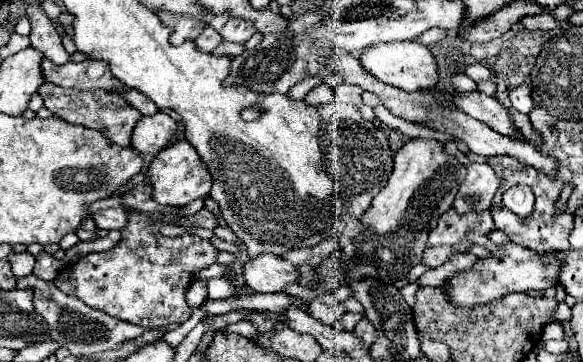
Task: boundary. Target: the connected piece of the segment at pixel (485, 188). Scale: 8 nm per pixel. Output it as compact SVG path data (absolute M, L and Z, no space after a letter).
M467 163L467 175L459 185L453 201L453 209L463 215L467 211L485 211L491 207L491 199L499 189L501 179L487 163Z

